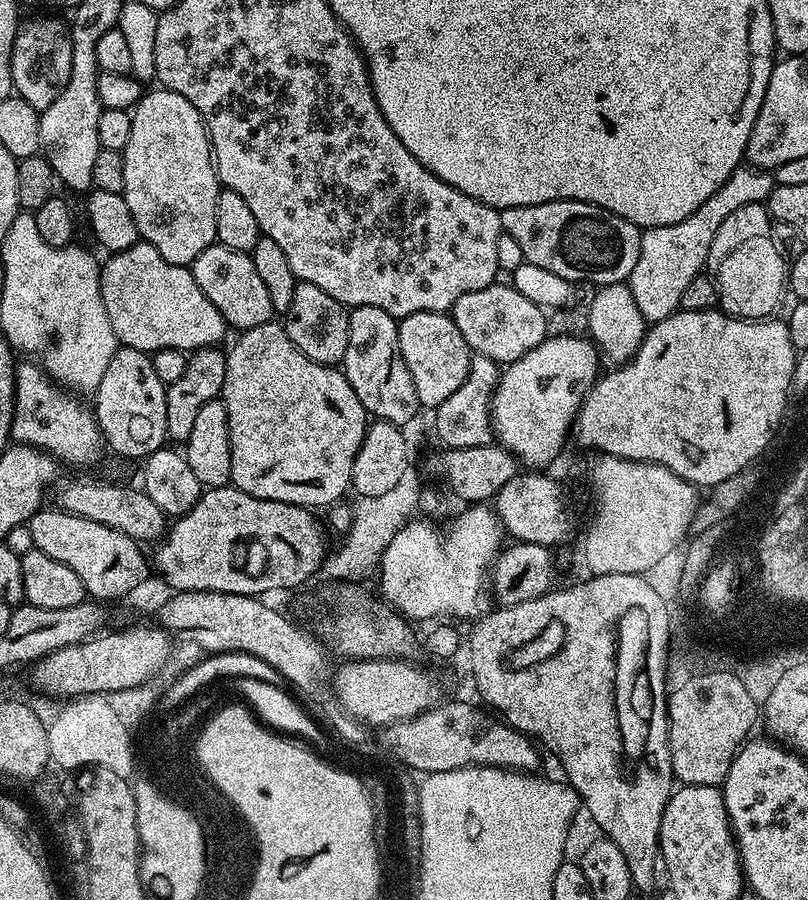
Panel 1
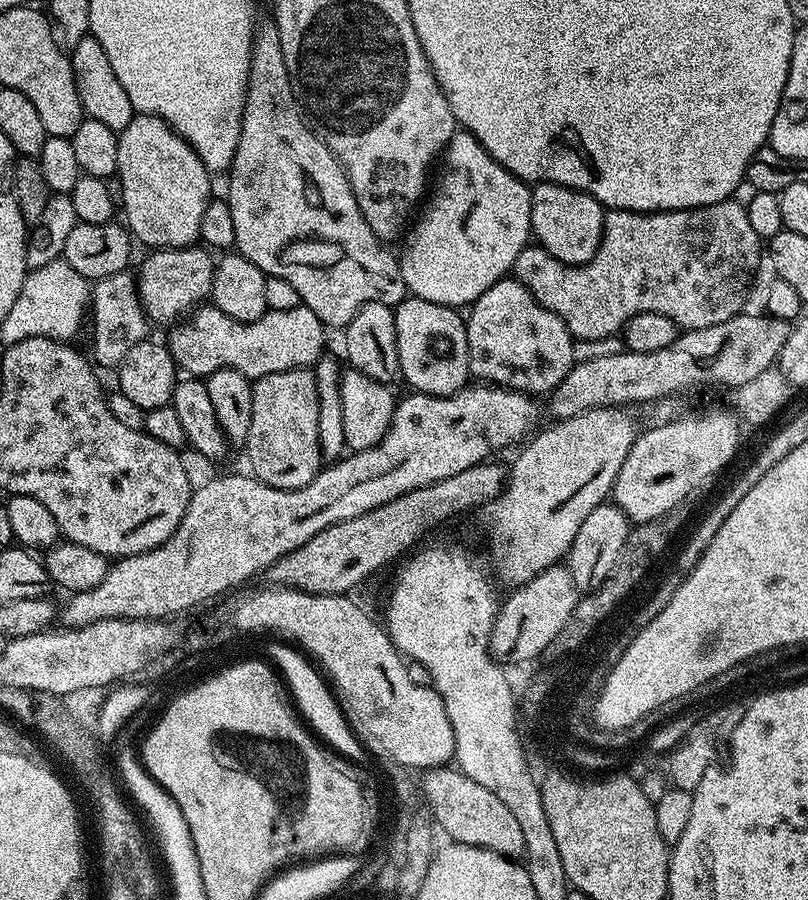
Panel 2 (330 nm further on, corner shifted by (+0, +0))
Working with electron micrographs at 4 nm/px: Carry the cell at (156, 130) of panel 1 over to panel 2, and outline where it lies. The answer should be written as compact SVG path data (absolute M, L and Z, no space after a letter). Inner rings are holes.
M133 115L130 126L118 135L116 171L122 178L122 216L124 212L129 233L139 243L141 240L149 244L147 247L152 250L195 245L202 214L213 195L213 177L202 158L198 158L196 151L157 116Z

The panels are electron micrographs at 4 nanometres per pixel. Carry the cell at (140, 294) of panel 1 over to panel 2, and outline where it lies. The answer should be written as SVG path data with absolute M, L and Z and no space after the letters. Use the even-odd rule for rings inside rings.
M208 302L197 307L169 332L172 333L166 337L166 343L172 359L183 371L185 368L188 371L185 373L192 378L207 378L214 370L233 368L255 382L266 374L308 368L315 365L326 352L323 322L318 314L314 314L314 310L303 306L294 310L267 311L254 322L238 322Z

